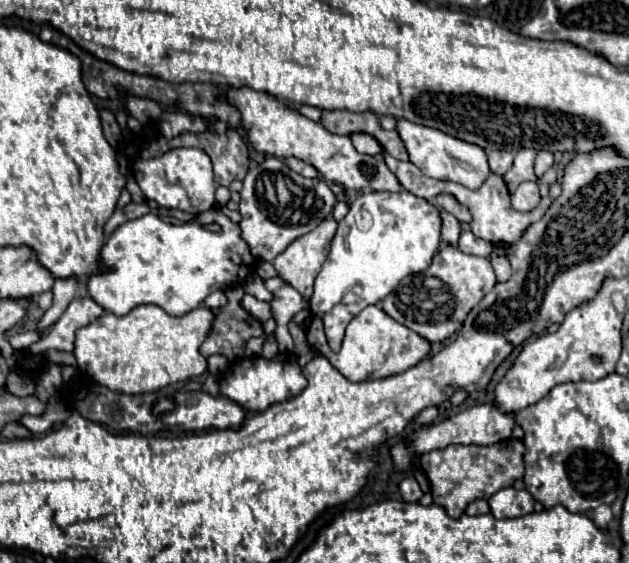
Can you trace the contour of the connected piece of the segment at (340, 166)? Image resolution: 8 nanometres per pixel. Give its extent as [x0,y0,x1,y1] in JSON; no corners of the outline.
[223,88,401,192]

